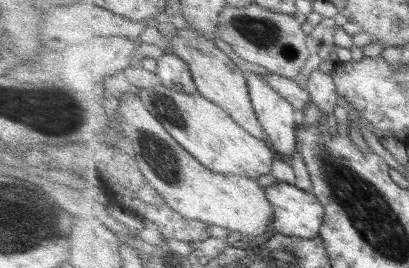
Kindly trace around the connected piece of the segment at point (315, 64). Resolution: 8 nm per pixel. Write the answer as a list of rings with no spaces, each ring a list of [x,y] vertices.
[[[325,18],[319,25],[315,26],[315,29],[309,35],[308,46],[311,50],[311,58],[303,72],[300,72],[300,76],[296,78],[296,81],[302,84],[304,89],[310,90],[311,74],[326,67],[331,62],[330,54],[336,52],[338,47],[334,42],[334,35],[340,27],[334,18]]]

